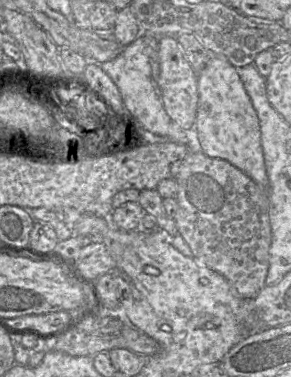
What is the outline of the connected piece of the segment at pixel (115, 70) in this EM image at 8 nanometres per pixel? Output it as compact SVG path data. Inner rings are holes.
M140 35L114 59L99 64L117 85L126 113L130 116L128 125L140 127L149 140L172 140L187 145L187 131L170 118L153 86L152 69L146 53L144 35Z

